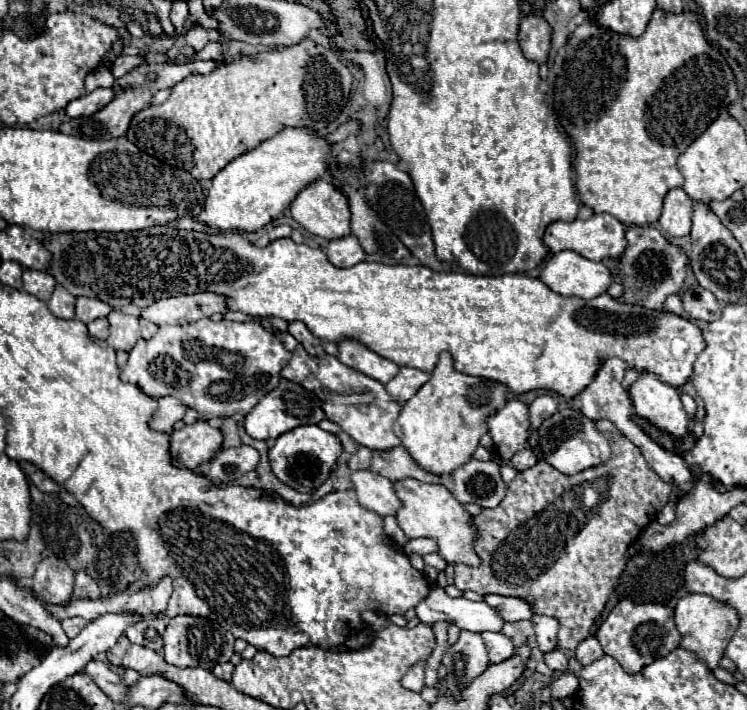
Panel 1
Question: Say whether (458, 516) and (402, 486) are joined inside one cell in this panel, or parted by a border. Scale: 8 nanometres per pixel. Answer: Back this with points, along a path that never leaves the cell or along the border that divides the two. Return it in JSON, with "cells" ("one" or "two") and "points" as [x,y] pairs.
{"cells":"one","points":[[422,506]]}

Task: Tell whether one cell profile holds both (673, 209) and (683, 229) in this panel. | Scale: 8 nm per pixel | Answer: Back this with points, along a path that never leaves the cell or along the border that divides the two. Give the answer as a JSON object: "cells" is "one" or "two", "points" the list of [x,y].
{"cells":"one","points":[[685,217]]}

